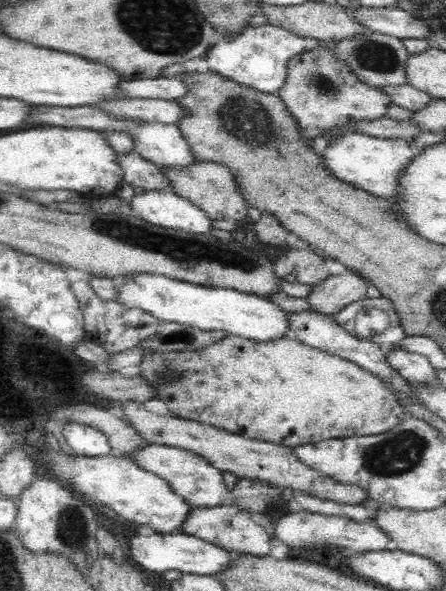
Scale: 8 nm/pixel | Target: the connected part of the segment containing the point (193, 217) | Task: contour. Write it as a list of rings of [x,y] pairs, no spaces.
[[[147,191],[143,194],[136,194],[131,199],[130,206],[132,211],[139,213],[139,218],[160,227],[197,234],[212,231],[212,219],[209,215],[193,202],[174,192]]]

